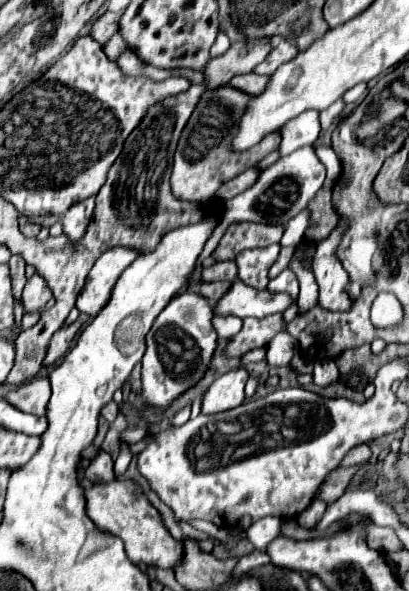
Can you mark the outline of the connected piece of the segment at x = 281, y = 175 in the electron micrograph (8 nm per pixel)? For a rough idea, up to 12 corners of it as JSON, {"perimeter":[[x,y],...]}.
{"perimeter":[[304,146],[226,202],[195,274],[236,222],[286,224],[322,188],[326,168]]}

